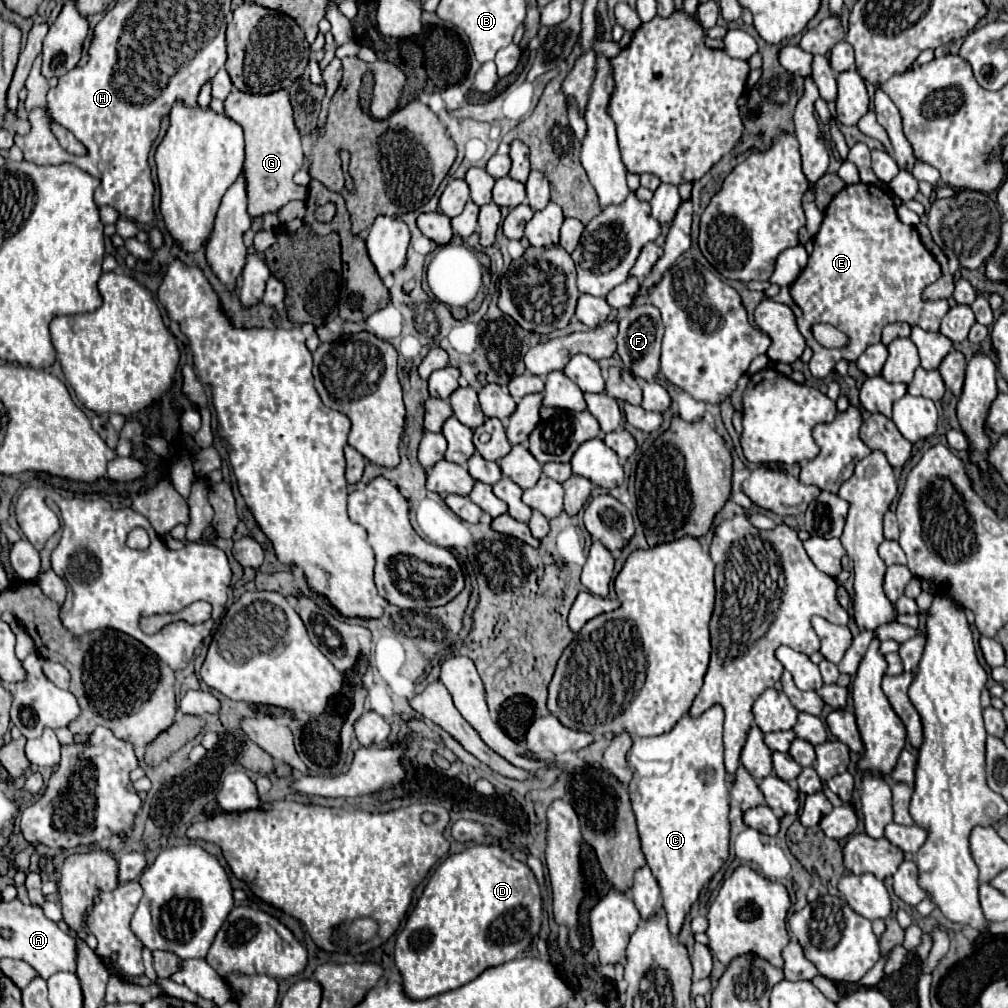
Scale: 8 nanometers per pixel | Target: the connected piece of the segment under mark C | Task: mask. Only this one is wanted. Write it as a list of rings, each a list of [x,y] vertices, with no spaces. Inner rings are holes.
[[[720,706],[710,708],[696,720],[684,716],[668,734],[634,738],[628,752],[628,764],[634,772],[628,790],[642,852],[660,884],[662,908],[674,938],[678,938],[702,888],[728,858],[730,788],[722,760],[722,720]]]

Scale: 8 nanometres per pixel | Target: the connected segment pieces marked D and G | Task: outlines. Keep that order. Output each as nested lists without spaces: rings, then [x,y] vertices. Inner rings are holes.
[[[472,844],[466,850],[448,856],[430,876],[416,908],[406,920],[406,926],[396,936],[394,956],[406,994],[414,1000],[432,998],[474,980],[490,966],[514,960],[530,946],[540,924],[540,886],[528,864],[514,858],[512,852],[504,850],[500,844]]]
[[[234,88],[224,100],[224,114],[244,128],[246,160],[242,174],[246,178],[250,218],[258,218],[266,212],[276,212],[290,200],[306,200],[308,190],[294,184],[292,180],[304,164],[304,152],[300,134],[294,126],[288,94],[272,92],[266,96],[250,96]]]

